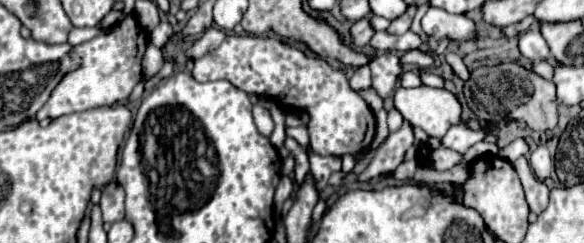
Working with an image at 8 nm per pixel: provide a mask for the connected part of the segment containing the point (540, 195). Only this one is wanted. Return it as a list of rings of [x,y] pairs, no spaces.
[[[520,157],[518,161],[512,163],[520,181],[522,181],[522,187],[526,191],[526,201],[528,201],[528,207],[530,211],[534,213],[542,213],[548,205],[548,187],[544,185],[544,181],[540,181],[534,171],[530,169],[526,157]]]

